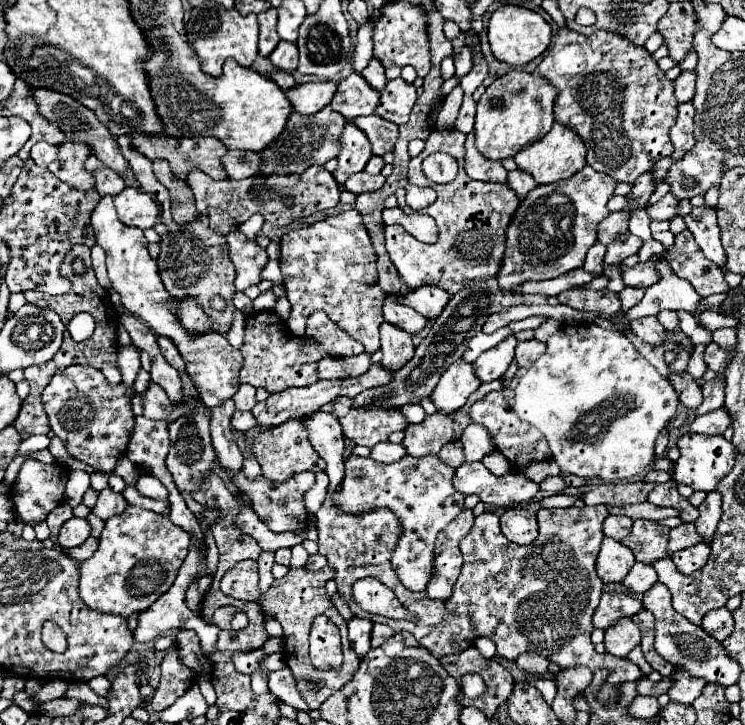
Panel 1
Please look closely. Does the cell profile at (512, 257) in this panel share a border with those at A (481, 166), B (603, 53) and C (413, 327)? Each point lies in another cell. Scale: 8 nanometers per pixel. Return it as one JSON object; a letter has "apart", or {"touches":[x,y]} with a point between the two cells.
{"A":"apart","B":{"touches":[602,172]},"C":"apart"}

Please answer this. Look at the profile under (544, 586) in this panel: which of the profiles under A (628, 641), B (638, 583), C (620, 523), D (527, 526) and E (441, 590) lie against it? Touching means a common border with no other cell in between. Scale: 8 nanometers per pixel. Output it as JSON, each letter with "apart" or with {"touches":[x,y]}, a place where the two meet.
{"A":{"touches":[615,655]},"B":"apart","C":{"touches":[602,525]},"D":{"touches":[516,542]},"E":{"touches":[462,558]}}

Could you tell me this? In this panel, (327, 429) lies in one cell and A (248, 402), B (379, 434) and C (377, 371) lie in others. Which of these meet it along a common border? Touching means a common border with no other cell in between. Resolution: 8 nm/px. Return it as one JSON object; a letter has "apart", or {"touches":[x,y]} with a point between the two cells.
{"A":"apart","B":{"touches":[339,424]},"C":{"touches":[310,412]}}

